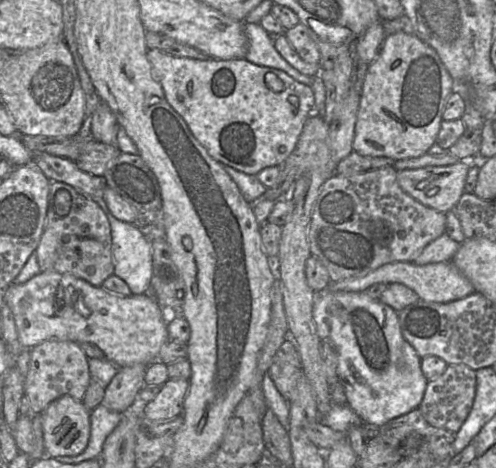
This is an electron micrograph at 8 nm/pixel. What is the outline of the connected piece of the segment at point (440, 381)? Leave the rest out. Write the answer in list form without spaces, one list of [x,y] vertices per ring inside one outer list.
[[[464,364],[448,365],[441,376],[428,381],[419,409],[432,426],[456,433],[471,411],[475,393],[476,370]]]

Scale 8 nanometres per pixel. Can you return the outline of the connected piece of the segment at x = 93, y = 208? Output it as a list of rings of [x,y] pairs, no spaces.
[[[51,181],[44,230],[35,250],[41,271],[74,275],[100,287],[114,273],[111,229],[91,197],[64,182]]]

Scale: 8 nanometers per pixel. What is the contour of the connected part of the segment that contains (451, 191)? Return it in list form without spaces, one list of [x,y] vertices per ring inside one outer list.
[[[479,155],[448,166],[429,166],[397,171],[397,183],[407,195],[439,212],[454,210],[464,193],[469,169],[478,164]]]

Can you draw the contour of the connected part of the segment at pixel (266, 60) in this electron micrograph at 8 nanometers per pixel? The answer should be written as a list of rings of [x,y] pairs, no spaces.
[[[245,23],[244,31],[248,40],[248,51],[245,60],[264,67],[281,70],[299,83],[309,87],[313,84],[313,77],[304,75],[292,67],[275,49],[273,37],[269,35],[259,23]]]

